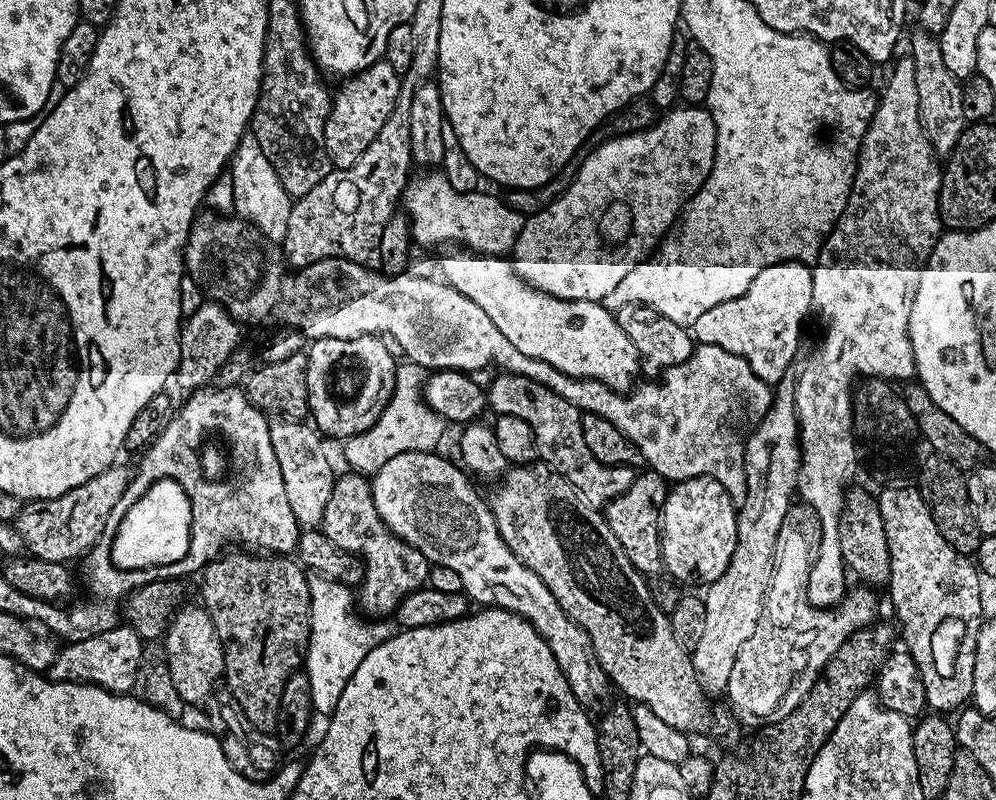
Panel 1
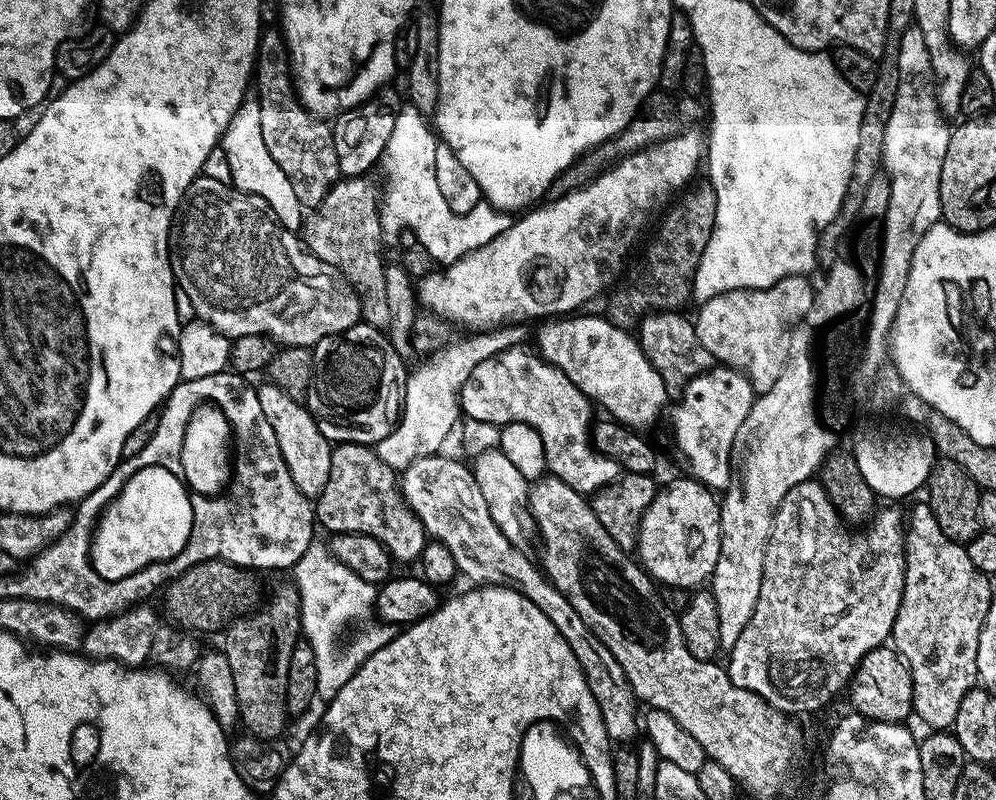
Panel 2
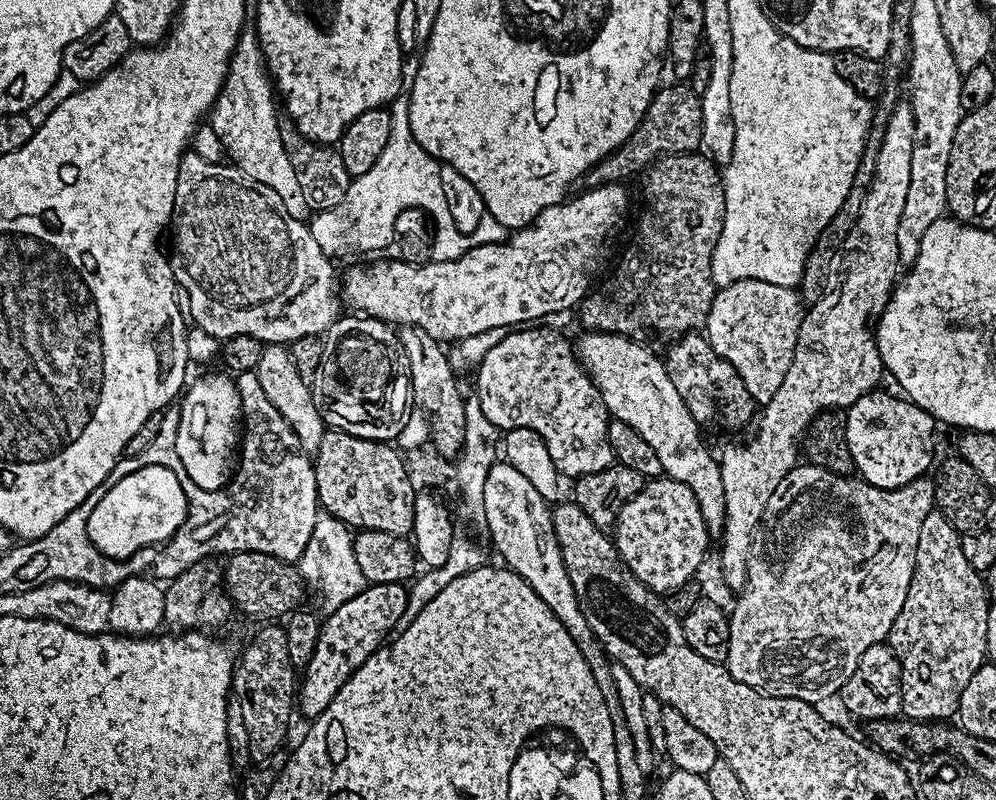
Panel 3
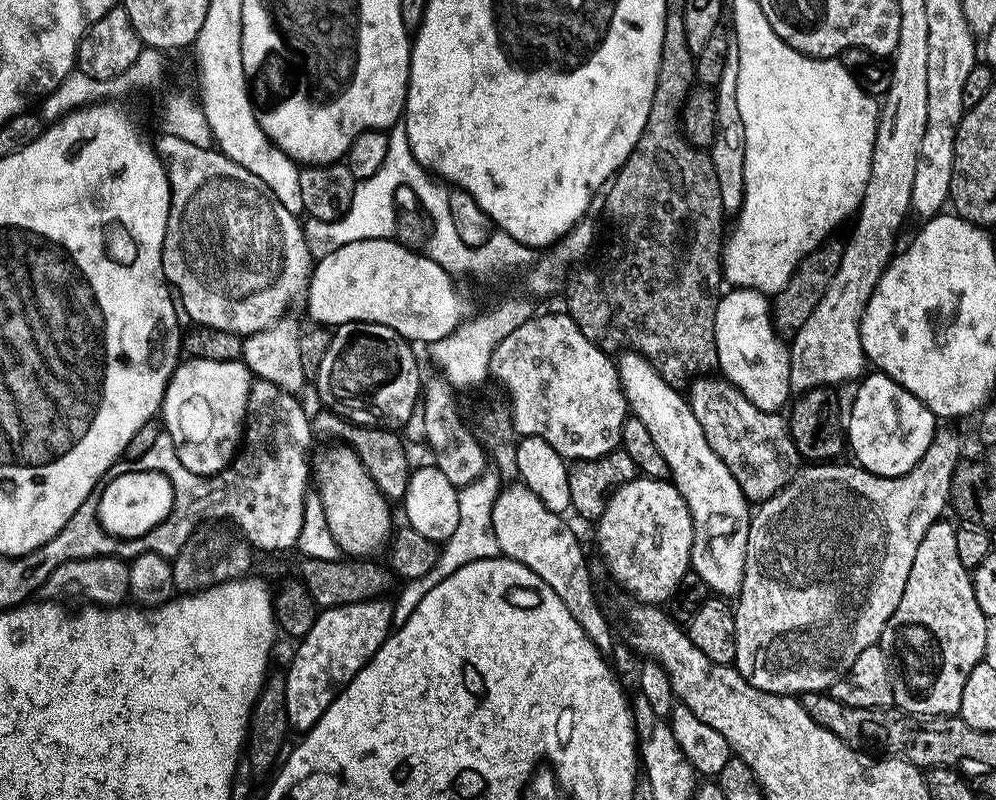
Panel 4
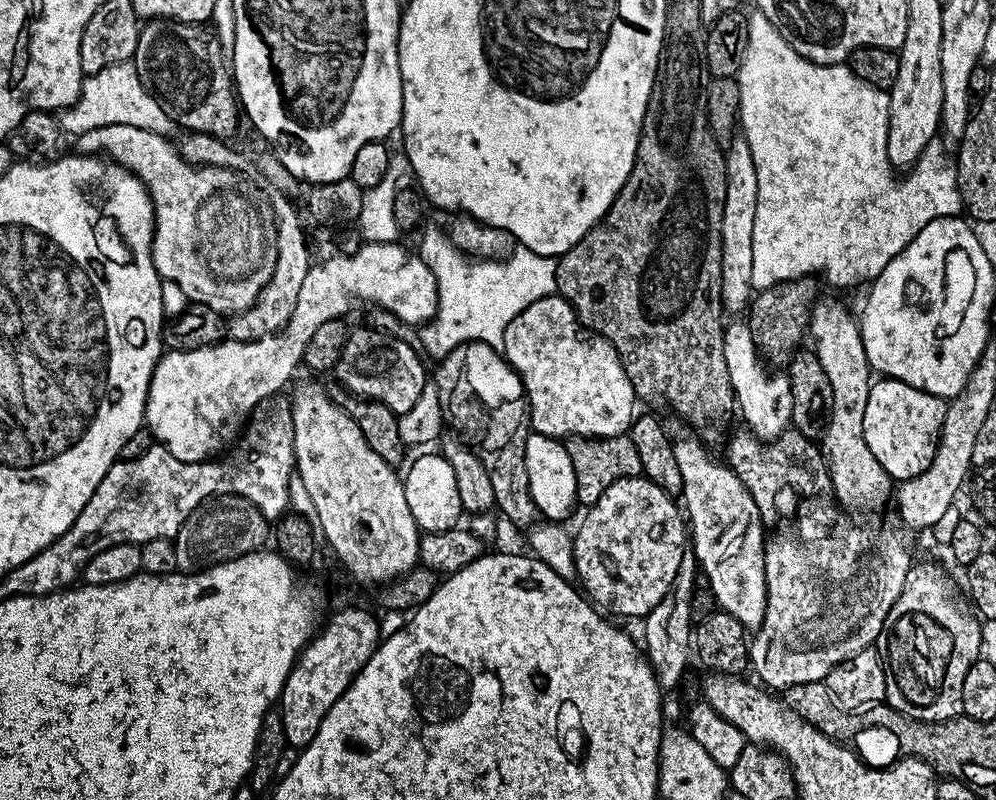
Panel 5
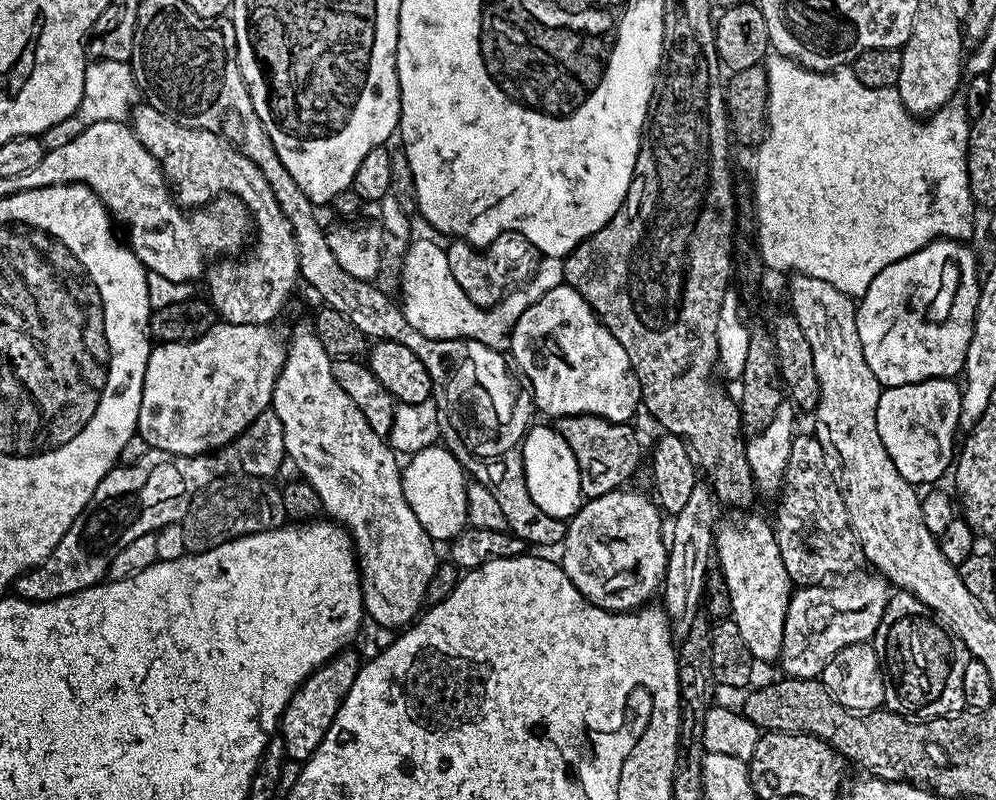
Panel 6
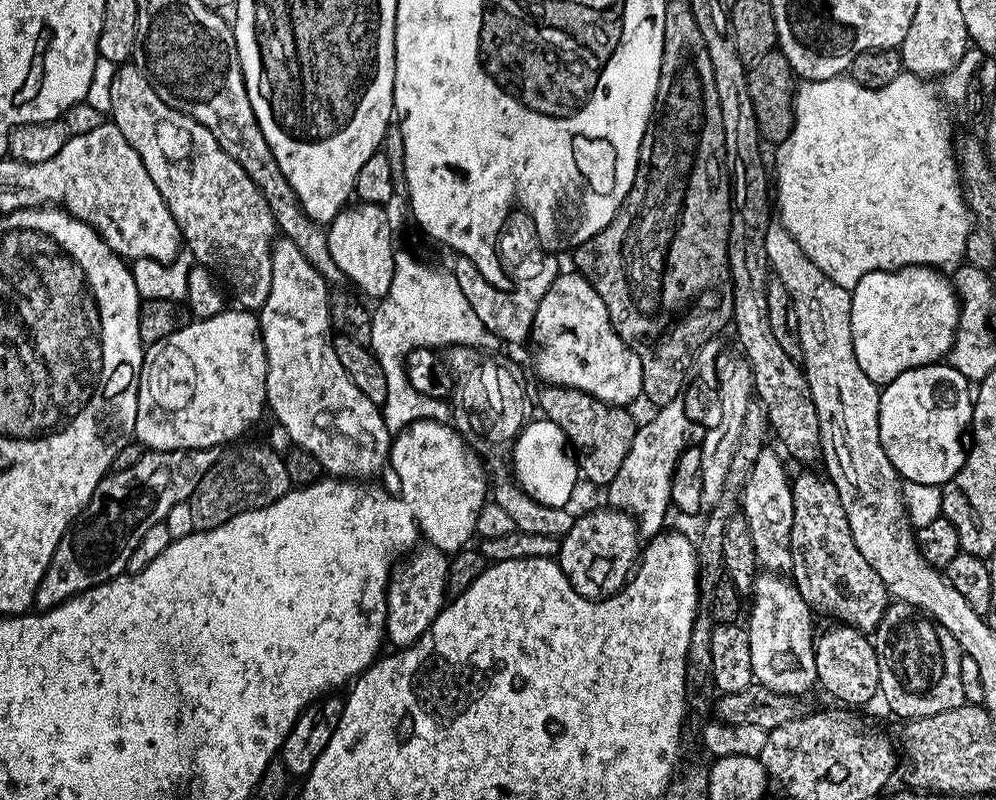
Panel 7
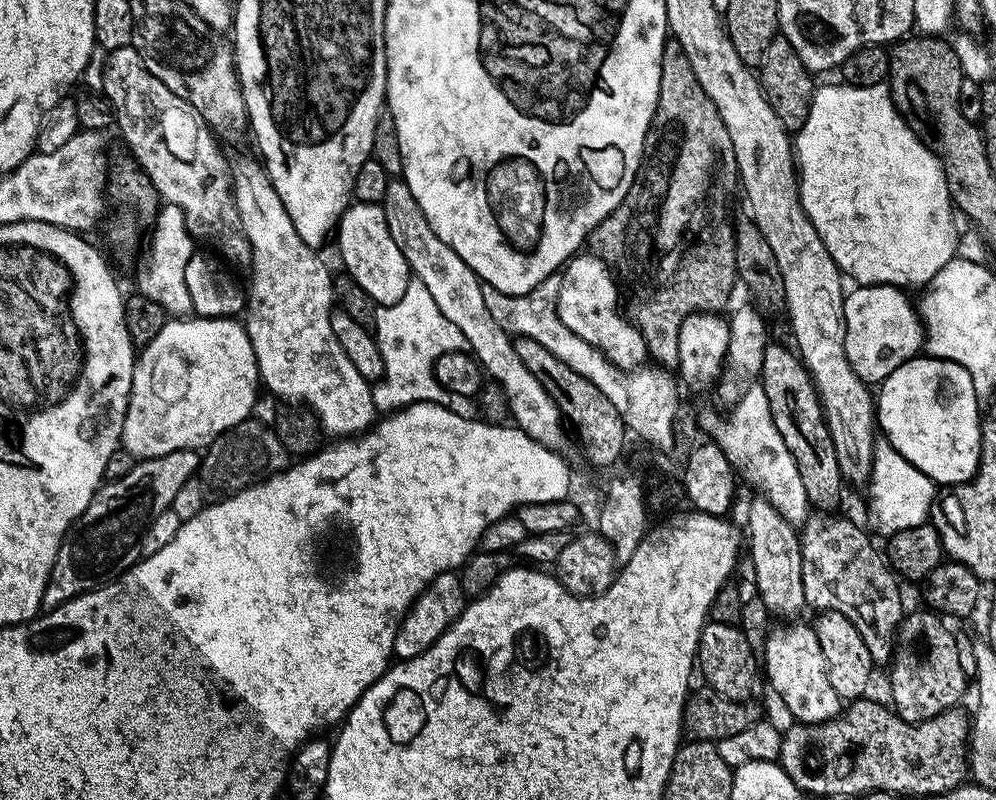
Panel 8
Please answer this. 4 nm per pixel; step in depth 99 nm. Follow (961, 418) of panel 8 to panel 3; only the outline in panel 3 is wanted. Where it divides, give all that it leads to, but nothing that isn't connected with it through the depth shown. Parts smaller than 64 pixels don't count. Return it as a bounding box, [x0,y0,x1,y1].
[844,390,937,488]

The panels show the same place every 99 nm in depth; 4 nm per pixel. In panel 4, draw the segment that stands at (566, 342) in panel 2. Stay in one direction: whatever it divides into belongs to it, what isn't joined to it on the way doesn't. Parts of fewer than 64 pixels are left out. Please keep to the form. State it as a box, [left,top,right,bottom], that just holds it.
[618,350,752,598]

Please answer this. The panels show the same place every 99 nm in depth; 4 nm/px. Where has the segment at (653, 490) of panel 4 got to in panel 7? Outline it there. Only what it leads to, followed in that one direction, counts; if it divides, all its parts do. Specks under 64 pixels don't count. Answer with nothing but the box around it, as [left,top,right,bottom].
[558,506,642,600]

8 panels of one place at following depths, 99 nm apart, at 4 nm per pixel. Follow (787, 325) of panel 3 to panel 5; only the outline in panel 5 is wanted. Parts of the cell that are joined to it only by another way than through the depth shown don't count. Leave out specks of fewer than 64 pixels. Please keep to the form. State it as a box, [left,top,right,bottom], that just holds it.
[724,319,794,442]

